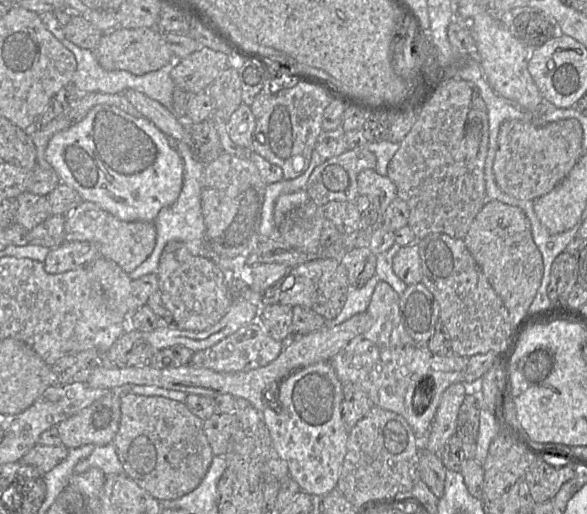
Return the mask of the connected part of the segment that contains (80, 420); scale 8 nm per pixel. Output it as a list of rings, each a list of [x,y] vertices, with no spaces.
[[[110,392],[60,422],[56,428],[61,444],[68,449],[87,444],[95,446],[113,442],[121,417],[120,394]]]

